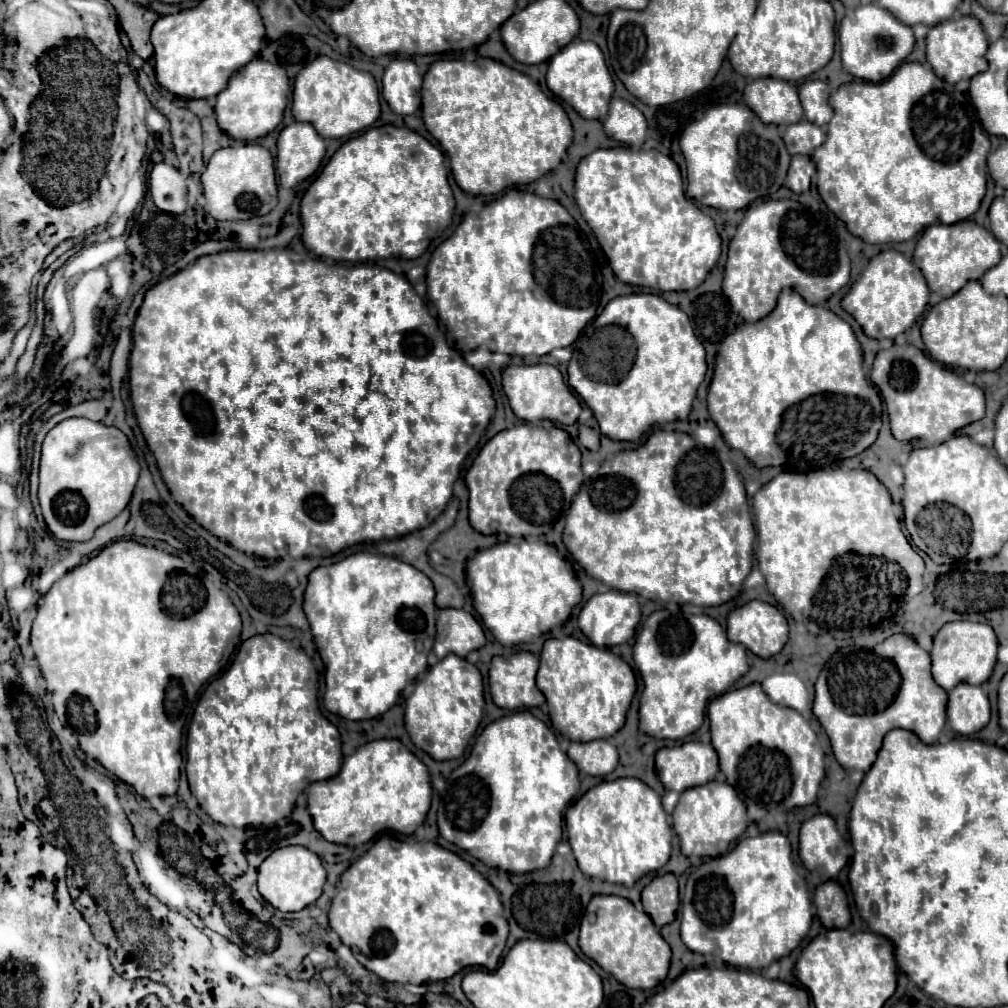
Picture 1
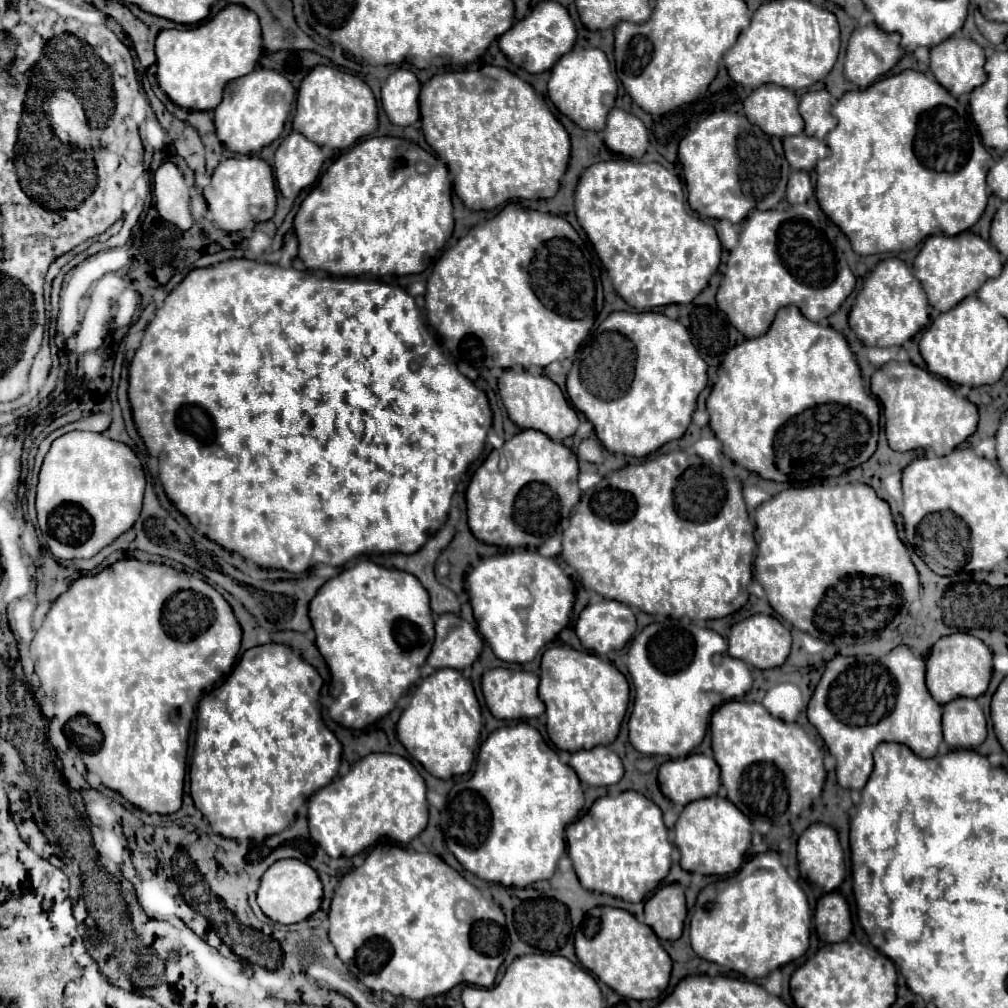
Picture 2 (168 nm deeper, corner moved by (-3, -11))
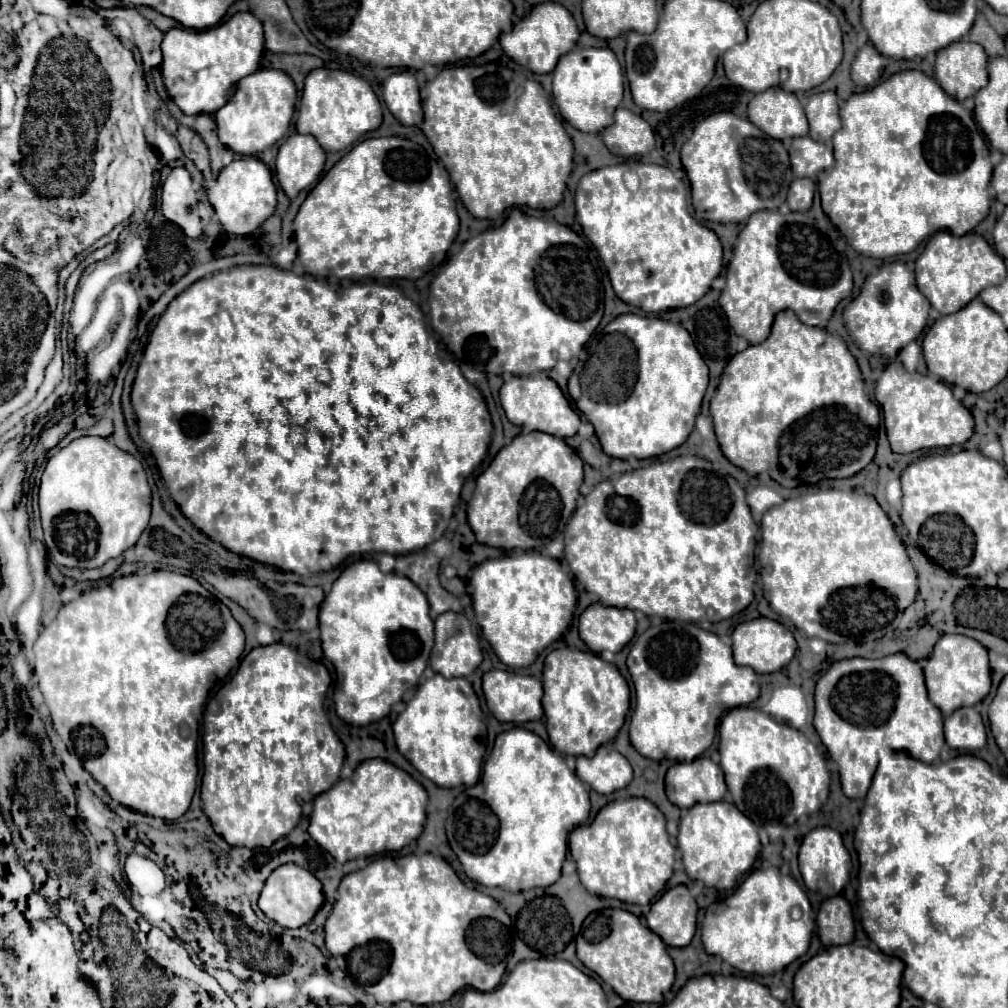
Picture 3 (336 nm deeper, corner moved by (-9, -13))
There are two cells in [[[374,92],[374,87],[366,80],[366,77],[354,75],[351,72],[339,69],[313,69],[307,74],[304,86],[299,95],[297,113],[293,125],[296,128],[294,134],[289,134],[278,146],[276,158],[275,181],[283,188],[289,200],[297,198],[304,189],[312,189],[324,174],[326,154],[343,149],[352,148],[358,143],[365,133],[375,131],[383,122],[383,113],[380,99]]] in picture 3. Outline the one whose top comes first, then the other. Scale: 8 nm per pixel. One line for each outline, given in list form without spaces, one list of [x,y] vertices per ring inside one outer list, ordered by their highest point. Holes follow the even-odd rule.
[[[313,69],[305,78],[293,125],[296,132],[313,135],[327,153],[350,149],[383,122],[382,105],[377,97],[366,77],[339,69]]]
[[[299,132],[289,134],[278,146],[276,158],[275,181],[283,188],[289,200],[297,198],[304,189],[312,189],[324,174],[326,154],[317,139],[313,135],[306,135]]]

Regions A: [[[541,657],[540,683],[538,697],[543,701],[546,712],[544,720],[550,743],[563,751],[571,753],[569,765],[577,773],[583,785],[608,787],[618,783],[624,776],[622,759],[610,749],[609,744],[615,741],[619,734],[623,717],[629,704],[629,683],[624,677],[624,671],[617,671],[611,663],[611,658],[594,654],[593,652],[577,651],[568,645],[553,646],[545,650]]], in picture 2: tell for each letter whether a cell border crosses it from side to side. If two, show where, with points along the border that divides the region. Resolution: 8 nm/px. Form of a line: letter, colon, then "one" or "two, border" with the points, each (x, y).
A: two, border (608, 746), (598, 744), (592, 748), (582, 749), (571, 754)

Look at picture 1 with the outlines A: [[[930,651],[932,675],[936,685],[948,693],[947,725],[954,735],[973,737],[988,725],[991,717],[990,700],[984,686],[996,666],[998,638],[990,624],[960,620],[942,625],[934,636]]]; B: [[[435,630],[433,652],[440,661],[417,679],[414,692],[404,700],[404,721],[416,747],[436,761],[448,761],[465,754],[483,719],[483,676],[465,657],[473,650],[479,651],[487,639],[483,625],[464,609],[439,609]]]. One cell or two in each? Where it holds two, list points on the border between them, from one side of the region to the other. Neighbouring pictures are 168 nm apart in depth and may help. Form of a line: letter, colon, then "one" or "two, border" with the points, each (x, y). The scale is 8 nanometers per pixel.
A: two, border (983, 686), (961, 682), (947, 692)
B: two, border (464, 658), (455, 653), (449, 653), (439, 659)

